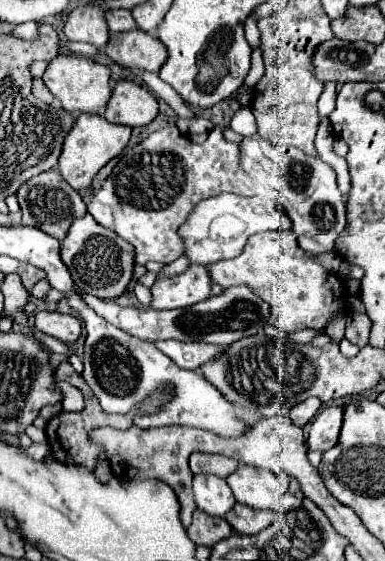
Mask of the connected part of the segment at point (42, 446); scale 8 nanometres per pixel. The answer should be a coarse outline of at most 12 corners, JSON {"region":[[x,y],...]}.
{"region":[[47,440],[33,442],[27,448],[29,456],[43,460],[49,452]]}

